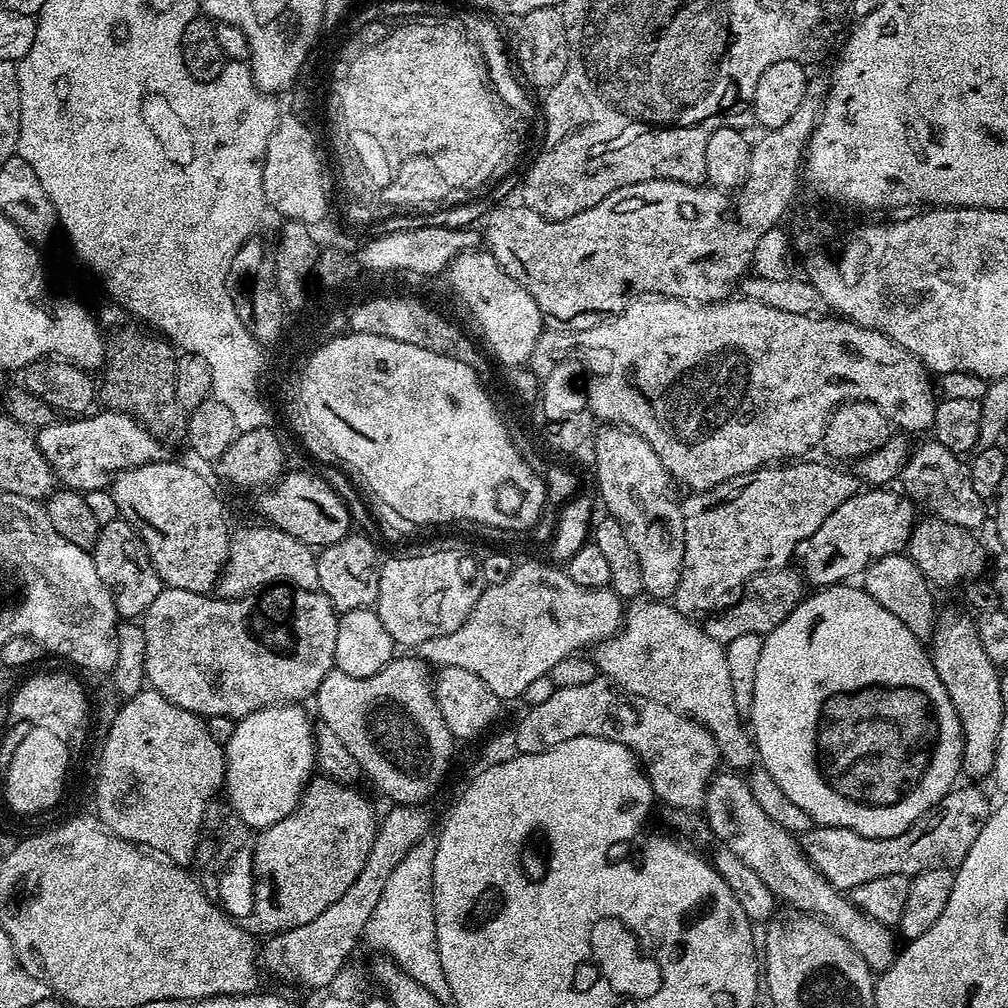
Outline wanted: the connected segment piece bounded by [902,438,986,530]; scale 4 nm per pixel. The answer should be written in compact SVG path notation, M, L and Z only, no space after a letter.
M928 438L921 446L920 452L914 452L911 453L910 463L902 473L903 479L912 480L908 484L907 491L917 501L925 500L928 503L927 511L933 516L969 530L983 528L986 523L984 517L986 500L979 497L974 490L969 465L957 453L946 450L946 446L939 444L935 438Z

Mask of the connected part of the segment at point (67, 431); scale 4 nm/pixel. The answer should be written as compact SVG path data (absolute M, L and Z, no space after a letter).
M111 410L99 411L81 415L79 418L61 419L64 420L61 424L60 421L53 422L35 433L36 444L42 450L46 462L50 462L50 466L55 470L57 481L61 485L82 493L108 488L119 472L124 472L128 468L137 468L143 464L152 464L156 460L165 459L166 456L165 445L153 438L135 418Z

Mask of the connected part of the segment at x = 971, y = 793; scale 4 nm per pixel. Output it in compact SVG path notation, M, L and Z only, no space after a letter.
M953 787L902 834L894 834L890 838L870 838L845 828L813 826L799 837L800 849L809 862L841 890L857 888L862 886L862 882L871 882L874 878L886 878L886 874L902 874L911 878L926 870L955 870L966 854L970 854L974 838L982 834L982 826L990 815L990 803L978 789L960 787Z

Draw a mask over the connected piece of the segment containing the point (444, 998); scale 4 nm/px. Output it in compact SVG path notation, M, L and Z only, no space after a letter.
M435 839L419 840L408 851L406 858L394 866L390 878L386 878L386 886L382 890L382 898L378 898L378 906L374 906L374 914L368 919L366 940L376 948L381 948L387 959L393 960L399 968L414 982L418 982L438 998L445 1006L452 1004L450 986L446 982L446 974L442 974L442 962L438 958L438 942L436 941L436 923L434 922L434 906L432 905L432 875L434 874Z

